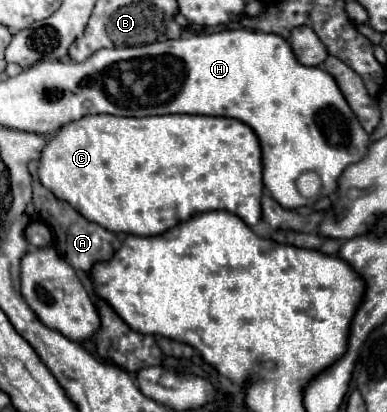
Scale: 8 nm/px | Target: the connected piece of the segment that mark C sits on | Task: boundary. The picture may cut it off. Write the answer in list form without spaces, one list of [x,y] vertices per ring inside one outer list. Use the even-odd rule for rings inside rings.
[[[87,115],[63,125],[41,149],[39,157],[39,181],[45,189],[49,189],[57,199],[67,201],[71,207],[75,207],[85,219],[99,223],[107,231],[113,233],[129,233],[129,235],[161,235],[169,231],[171,227],[191,219],[193,215],[207,213],[207,211],[229,211],[237,217],[241,217],[249,227],[257,225],[261,219],[261,193],[263,193],[263,181],[261,181],[261,147],[257,141],[257,135],[253,129],[237,119],[227,117],[205,117],[205,115],[163,115],[149,117],[121,117],[115,115]]]

